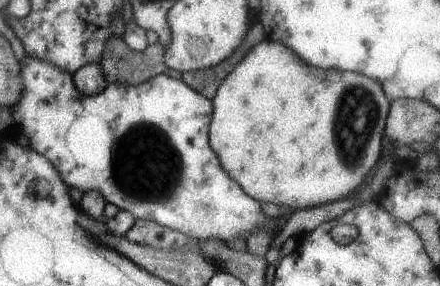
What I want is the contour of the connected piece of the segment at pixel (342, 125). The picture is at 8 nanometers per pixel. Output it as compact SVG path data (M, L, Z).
M261 41L220 85L211 99L208 142L223 171L258 202L295 211L343 199L359 187L379 159L390 101L380 83L371 78L355 72L307 67L293 59L287 47Z

